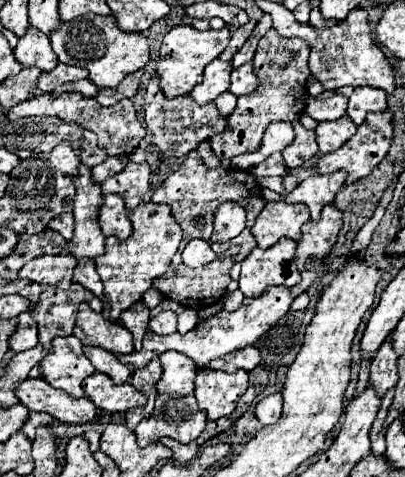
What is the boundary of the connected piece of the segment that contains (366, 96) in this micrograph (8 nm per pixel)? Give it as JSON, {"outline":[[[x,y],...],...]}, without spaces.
{"outline":[[[356,87],[348,101],[348,117],[360,125],[368,113],[386,111],[386,93],[372,87]]]}

